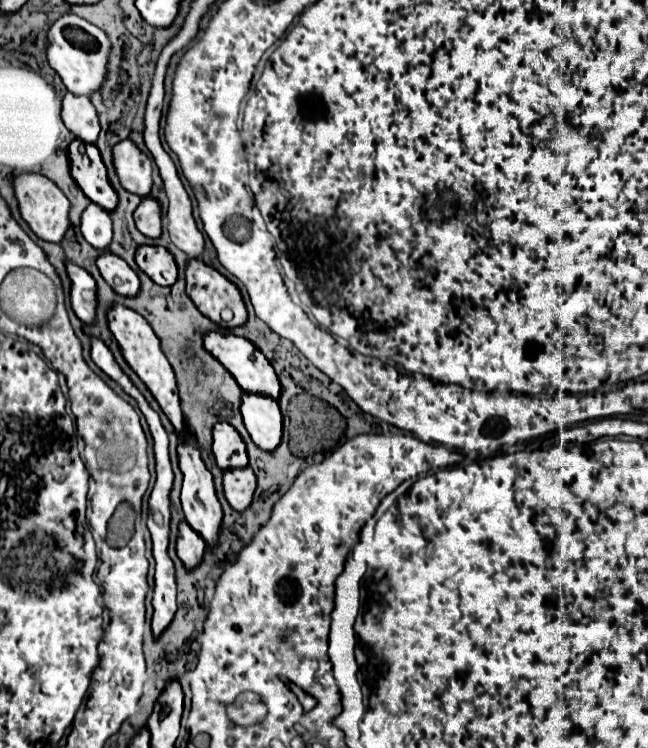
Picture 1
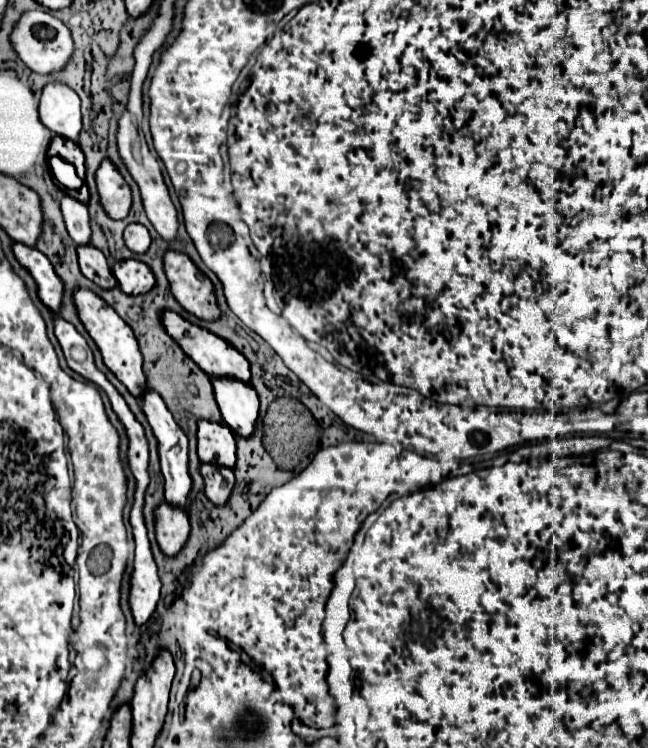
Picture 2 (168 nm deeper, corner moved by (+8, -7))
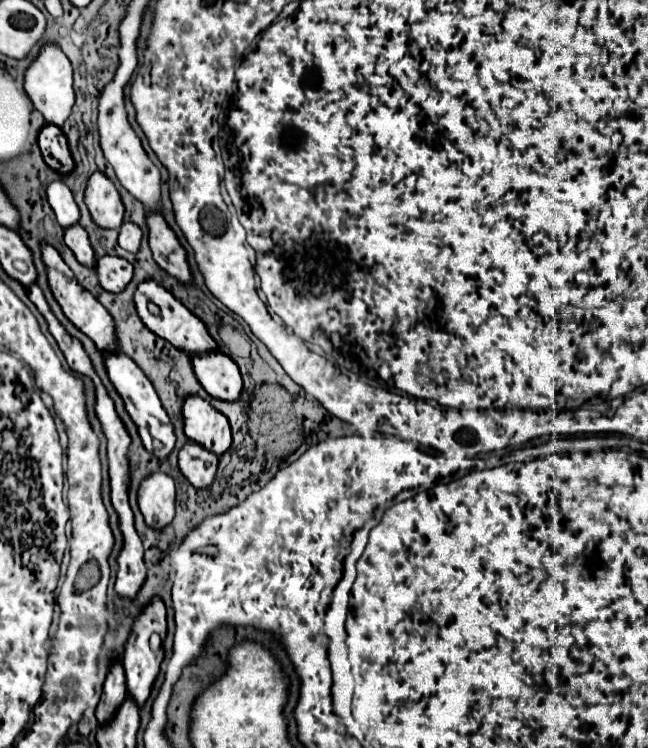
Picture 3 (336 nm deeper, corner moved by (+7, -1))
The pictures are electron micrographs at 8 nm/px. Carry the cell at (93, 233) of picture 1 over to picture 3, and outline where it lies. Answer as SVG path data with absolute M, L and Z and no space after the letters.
M52 181L46 189L46 197L48 197L48 203L56 215L56 221L66 229L68 225L74 225L78 223L80 219L80 211L78 211L78 205L74 201L74 195L72 191L62 183L62 181Z

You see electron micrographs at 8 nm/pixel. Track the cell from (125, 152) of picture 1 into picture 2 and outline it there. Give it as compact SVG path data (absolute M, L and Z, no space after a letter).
M103 159L97 169L97 189L101 205L113 219L125 219L131 209L131 187L125 183L111 159Z

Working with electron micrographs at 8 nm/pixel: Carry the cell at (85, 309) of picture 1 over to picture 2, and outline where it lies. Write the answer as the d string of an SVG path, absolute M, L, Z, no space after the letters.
M15 243L13 251L15 251L15 257L19 259L19 263L23 267L27 267L29 273L35 277L41 301L57 313L63 305L63 281L55 273L51 261L41 251L31 249L23 243Z

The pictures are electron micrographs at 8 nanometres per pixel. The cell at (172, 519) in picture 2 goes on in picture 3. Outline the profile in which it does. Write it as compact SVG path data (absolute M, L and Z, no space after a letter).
M152 473L138 487L138 507L152 529L166 527L174 517L174 481L166 473Z

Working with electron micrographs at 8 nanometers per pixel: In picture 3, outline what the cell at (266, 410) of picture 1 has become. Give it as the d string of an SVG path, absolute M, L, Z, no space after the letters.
M220 351L190 355L192 369L198 383L216 399L234 401L242 391L242 377L238 365Z

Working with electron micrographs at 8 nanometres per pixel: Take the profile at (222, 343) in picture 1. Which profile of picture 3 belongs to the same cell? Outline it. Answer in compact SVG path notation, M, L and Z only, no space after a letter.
M146 279L146 281L142 281L136 287L134 305L136 305L136 311L138 311L140 321L154 335L166 339L174 347L178 347L178 349L182 349L186 353L204 353L204 351L210 351L210 349L218 349L216 343L214 343L214 339L208 335L206 325L194 313L190 313L172 293L168 293L162 285L158 285L156 281Z

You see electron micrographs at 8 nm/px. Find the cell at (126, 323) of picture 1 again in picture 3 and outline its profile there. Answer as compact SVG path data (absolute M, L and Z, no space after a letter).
M44 245L42 249L42 261L46 265L46 275L48 275L48 285L50 285L50 291L54 295L54 299L58 301L58 305L62 307L64 315L84 333L88 335L98 351L114 351L116 349L116 335L114 335L114 321L112 317L108 315L108 311L84 289L76 283L76 277L72 275L72 271L68 269L68 265L64 263L64 259L60 257L60 253L56 249L52 249L50 245Z

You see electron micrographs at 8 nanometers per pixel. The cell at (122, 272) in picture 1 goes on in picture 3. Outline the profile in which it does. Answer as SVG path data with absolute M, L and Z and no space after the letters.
M72 225L68 229L64 229L64 243L70 247L70 251L76 255L76 259L86 265L86 267L94 267L96 259L94 259L94 251L90 247L88 235L80 225Z

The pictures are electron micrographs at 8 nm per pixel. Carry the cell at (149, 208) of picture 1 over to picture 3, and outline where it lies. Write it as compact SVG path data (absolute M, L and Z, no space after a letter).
M124 223L120 227L120 235L118 235L118 245L130 253L136 253L140 247L140 239L142 239L142 231L138 225L134 223Z

